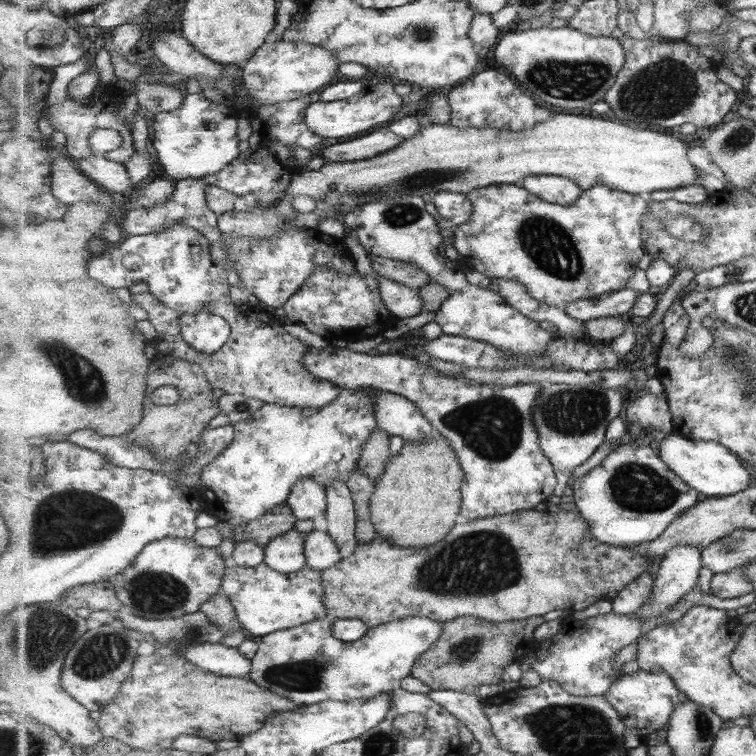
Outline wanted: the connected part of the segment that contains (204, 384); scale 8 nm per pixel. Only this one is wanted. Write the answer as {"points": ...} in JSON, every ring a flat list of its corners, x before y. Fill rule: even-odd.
{"points":[[156,357,152,361,148,375,145,412,143,420,133,428,132,432,124,435,126,440,150,448,161,461,177,459,185,451,189,451,191,444,206,430,207,425,221,412,220,398,215,396,210,380,200,364,187,360,161,360],[165,386,175,386,181,394,177,404,159,406,152,401,152,395]]}

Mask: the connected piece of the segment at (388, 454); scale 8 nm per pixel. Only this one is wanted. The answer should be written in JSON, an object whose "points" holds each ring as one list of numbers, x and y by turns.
{"points":[[376,429,374,434,370,435,370,439,367,440,358,462,359,469,371,477,375,484,385,473,387,463,393,456,390,447,391,435,386,430]]}

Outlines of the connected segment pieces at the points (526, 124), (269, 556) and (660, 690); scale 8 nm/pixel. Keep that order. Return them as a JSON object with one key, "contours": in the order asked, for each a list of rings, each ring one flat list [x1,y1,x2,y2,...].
{"contours":[[[485,70,471,76,469,80,463,80,461,84,449,89,448,98,452,108,451,125,459,128,530,129,553,117,551,110,539,106,531,96,527,96,523,85,513,80,511,75,497,70]],[[297,530,273,539,266,548,265,563,275,570,291,574,307,567,306,537]],[[641,668,634,673,620,675,604,697,621,713,628,729,642,736,648,732,662,730,663,726,670,722,675,708,689,699,677,687,669,673,652,673]]]}

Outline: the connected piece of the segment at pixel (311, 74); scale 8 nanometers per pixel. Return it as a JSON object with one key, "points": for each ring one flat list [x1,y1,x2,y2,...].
{"points":[[281,38,280,41,267,42,249,58,249,61,243,64,243,83,247,87,247,91,249,91,247,96,249,102,251,102,250,106,282,103,321,91,335,82,334,79,340,74,339,68,341,64,337,53,307,41,291,42]]}

